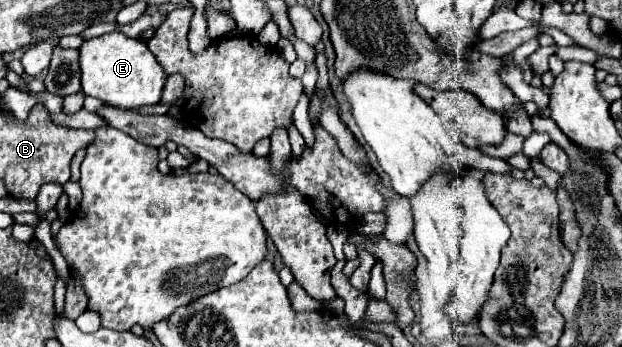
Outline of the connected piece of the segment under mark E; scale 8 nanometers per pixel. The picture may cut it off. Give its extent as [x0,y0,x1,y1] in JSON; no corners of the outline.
[80,30,168,110]

